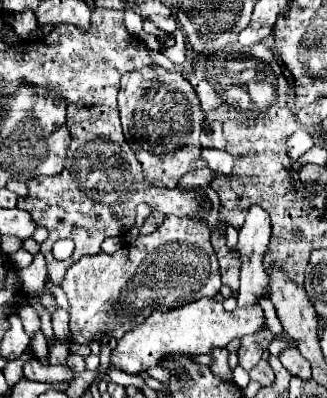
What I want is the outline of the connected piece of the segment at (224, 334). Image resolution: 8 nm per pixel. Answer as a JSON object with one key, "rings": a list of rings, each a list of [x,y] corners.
{"rings":[[[201,298],[189,302],[187,306],[179,306],[179,310],[153,310],[141,326],[129,330],[111,352],[111,366],[125,374],[139,374],[151,366],[163,362],[163,358],[171,354],[209,354],[215,346],[227,346],[231,340],[241,338],[245,334],[255,334],[265,326],[265,312],[261,306],[241,306],[233,312],[227,312],[221,302],[211,298]]]}

